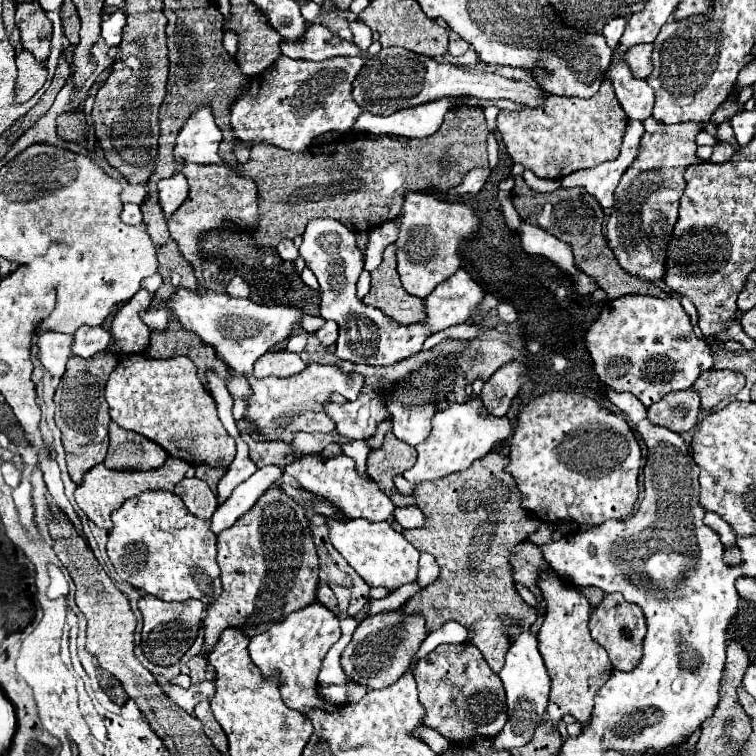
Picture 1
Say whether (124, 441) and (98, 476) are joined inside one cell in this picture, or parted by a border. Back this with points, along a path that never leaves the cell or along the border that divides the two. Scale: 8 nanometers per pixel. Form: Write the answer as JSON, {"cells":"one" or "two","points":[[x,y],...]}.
{"cells":"two","points":[[104,464],[109,469],[117,471],[148,471],[158,469],[165,463],[168,456]]}

